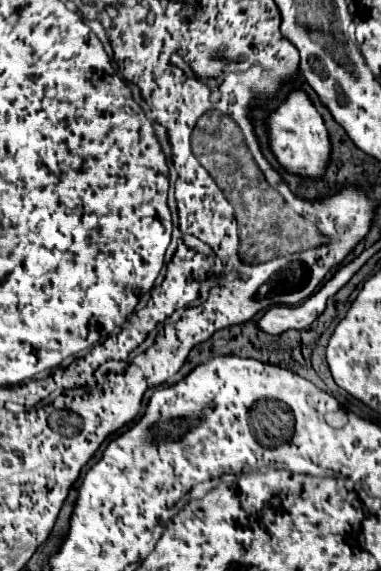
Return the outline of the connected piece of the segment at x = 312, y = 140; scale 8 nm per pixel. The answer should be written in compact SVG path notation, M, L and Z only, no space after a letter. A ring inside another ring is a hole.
M292 88L286 100L280 102L274 112L270 112L268 128L270 128L272 152L286 170L296 172L300 176L308 176L308 178L320 178L324 174L324 168L330 160L328 130L306 92Z

